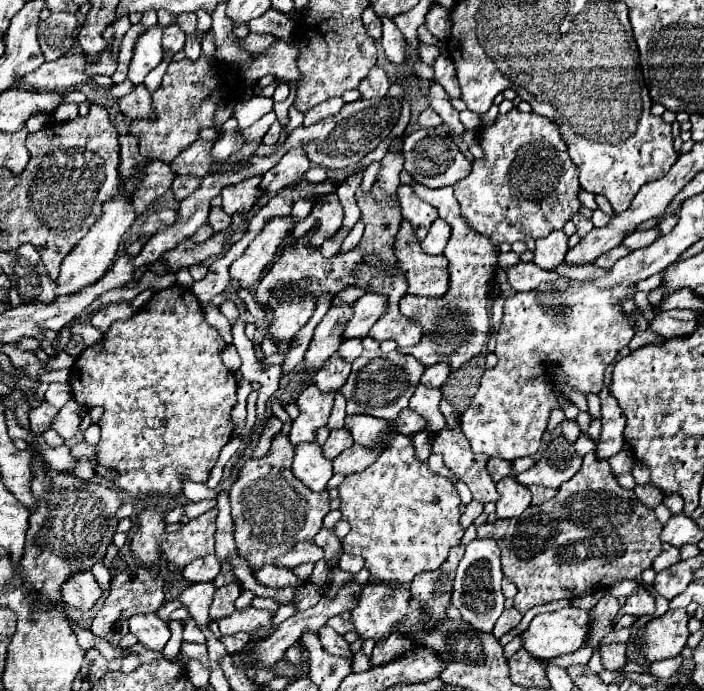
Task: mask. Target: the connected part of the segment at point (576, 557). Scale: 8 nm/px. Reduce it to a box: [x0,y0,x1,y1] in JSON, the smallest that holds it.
[483,451,663,615]

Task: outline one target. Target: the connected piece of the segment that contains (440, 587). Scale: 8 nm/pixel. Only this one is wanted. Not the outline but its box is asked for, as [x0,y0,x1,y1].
[411,525,475,623]

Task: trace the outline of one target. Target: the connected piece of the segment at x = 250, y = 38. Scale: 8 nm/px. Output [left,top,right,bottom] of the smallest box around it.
[239,33,277,53]

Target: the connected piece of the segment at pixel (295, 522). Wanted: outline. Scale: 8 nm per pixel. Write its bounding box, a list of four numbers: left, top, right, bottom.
[229,431,331,569]

